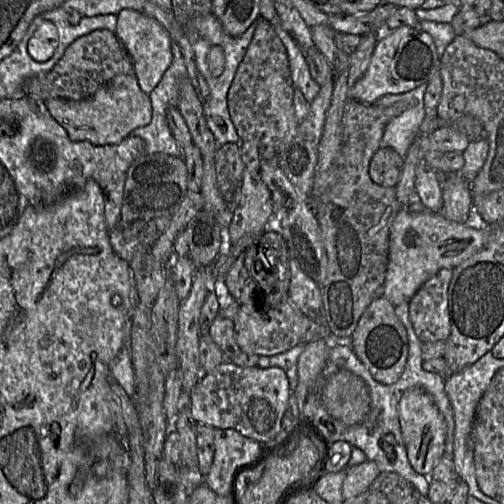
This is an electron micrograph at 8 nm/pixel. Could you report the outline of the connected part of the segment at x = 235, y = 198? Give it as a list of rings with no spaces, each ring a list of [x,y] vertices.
[[[259,17],[246,53],[239,64],[227,94],[230,119],[242,140],[238,143],[218,145],[214,154],[216,183],[223,200],[232,204],[233,217],[227,227],[228,238],[235,252],[242,252],[257,244],[259,236],[267,229],[274,216],[271,192],[262,180],[261,162],[282,152],[293,141],[301,120],[296,116],[294,106],[295,87],[286,48],[269,20]]]

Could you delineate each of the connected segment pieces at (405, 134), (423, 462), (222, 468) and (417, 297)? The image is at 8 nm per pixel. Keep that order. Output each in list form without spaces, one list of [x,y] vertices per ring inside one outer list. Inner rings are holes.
[[[423,84],[404,94],[385,95],[374,103],[375,106],[384,107],[390,107],[399,101],[408,103],[408,109],[393,118],[386,126],[380,144],[381,149],[393,148],[401,156],[407,156],[416,136],[420,134],[420,126],[425,118],[426,88],[427,84]]]
[[[413,386],[403,393],[398,416],[408,460],[417,473],[428,478],[445,452],[446,423],[443,415],[429,393],[422,387]]]
[[[234,429],[214,430],[214,459],[203,483],[220,496],[229,496],[240,470],[257,458],[265,446]]]
[[[443,268],[428,279],[408,303],[409,320],[424,344],[446,341],[450,335],[448,287],[453,269]]]

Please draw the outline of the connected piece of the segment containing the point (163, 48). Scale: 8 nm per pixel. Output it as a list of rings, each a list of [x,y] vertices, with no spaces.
[[[124,9],[116,16],[117,24],[114,33],[132,59],[134,74],[140,88],[148,94],[159,84],[173,61],[172,38],[157,19],[140,11]]]

